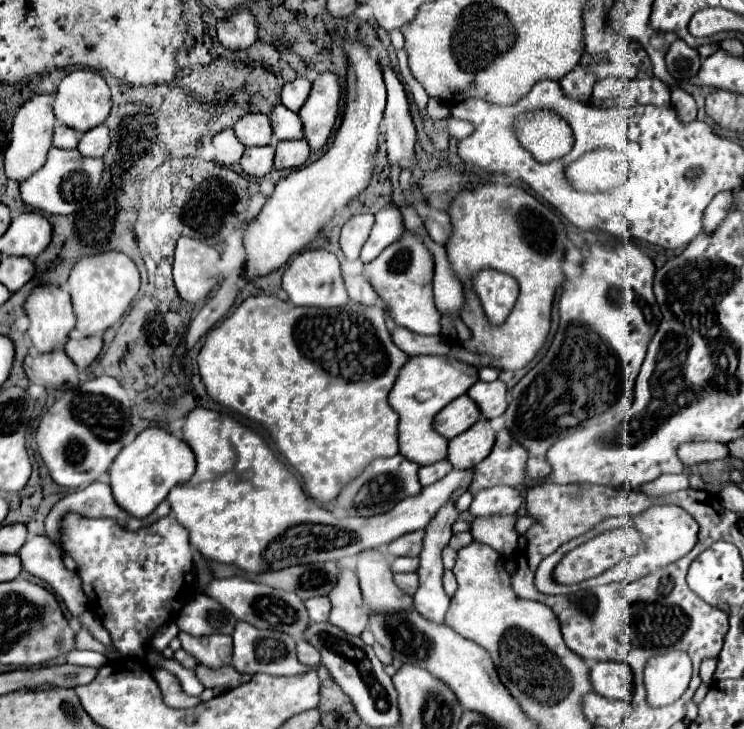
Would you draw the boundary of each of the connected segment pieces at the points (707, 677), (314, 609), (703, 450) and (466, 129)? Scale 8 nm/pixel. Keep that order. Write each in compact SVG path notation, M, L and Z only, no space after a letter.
M718 658L706 659L700 667L700 677L703 683L712 685L714 683L713 674L716 669Z
M312 597L306 601L306 609L308 609L308 615L312 617L314 623L324 623L328 619L328 613L330 613L330 601L328 597Z
M686 441L678 447L678 457L686 465L700 463L700 461L714 461L724 459L728 455L728 447L718 441Z
M450 115L446 117L448 121L448 131L450 131L450 137L456 137L456 139L464 139L472 133L472 125L468 121L460 121L460 119L452 119Z

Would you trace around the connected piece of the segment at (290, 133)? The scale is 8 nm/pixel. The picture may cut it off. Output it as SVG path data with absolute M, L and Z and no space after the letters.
M276 105L276 109L272 109L270 113L270 123L272 123L272 131L274 137L284 141L284 139L302 139L302 123L298 119L298 115L290 109L286 109L284 105Z

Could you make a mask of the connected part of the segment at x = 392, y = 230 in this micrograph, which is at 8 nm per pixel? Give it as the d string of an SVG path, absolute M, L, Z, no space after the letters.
M392 203L386 209L376 213L376 223L372 227L372 233L366 241L366 245L362 247L362 255L360 259L364 263L372 261L376 255L382 253L382 249L386 249L386 245L400 241L400 237L404 235L404 221L402 221L402 213L400 209Z

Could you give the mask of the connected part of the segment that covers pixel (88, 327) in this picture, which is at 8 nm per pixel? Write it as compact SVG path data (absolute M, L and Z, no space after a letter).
M118 251L82 257L68 277L68 291L72 295L74 313L78 319L76 329L82 335L102 335L108 327L122 319L132 299L138 295L140 271L128 255Z

